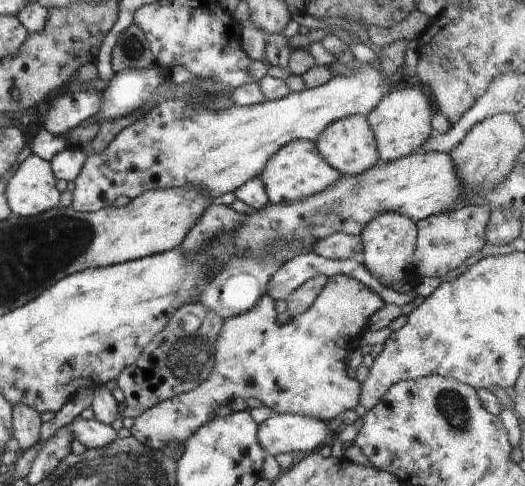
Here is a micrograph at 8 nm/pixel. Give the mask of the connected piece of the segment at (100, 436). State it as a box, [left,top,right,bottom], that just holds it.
[68,416,117,449]

